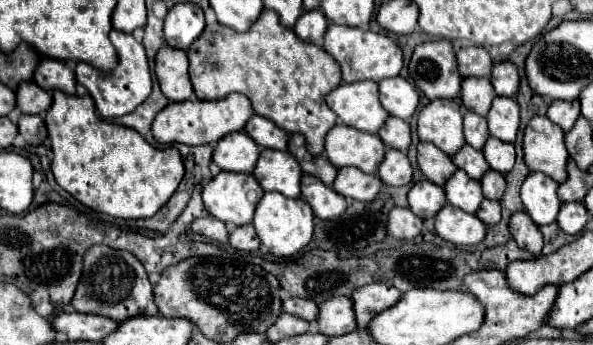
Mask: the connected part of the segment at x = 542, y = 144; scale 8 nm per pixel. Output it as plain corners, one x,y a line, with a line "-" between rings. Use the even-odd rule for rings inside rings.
533,116
525,128
523,152
529,170
543,172
555,182
565,182
567,176
567,148
565,132
547,116

